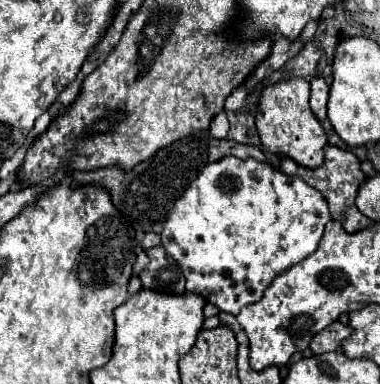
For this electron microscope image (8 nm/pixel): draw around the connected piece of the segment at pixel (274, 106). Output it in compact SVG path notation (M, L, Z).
M293 78L287 82L265 86L259 100L259 112L255 124L261 136L261 146L271 154L287 156L303 168L319 168L319 164L323 164L323 148L327 144L327 134L323 132L323 126L309 108L307 80Z

